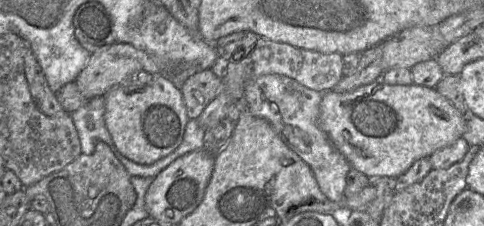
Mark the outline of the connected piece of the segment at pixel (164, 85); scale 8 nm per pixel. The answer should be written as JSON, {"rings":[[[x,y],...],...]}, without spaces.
{"rings":[[[139,72],[109,90],[105,96],[104,120],[117,150],[129,160],[151,165],[179,147],[183,140],[188,116],[180,87],[167,74]]]}

